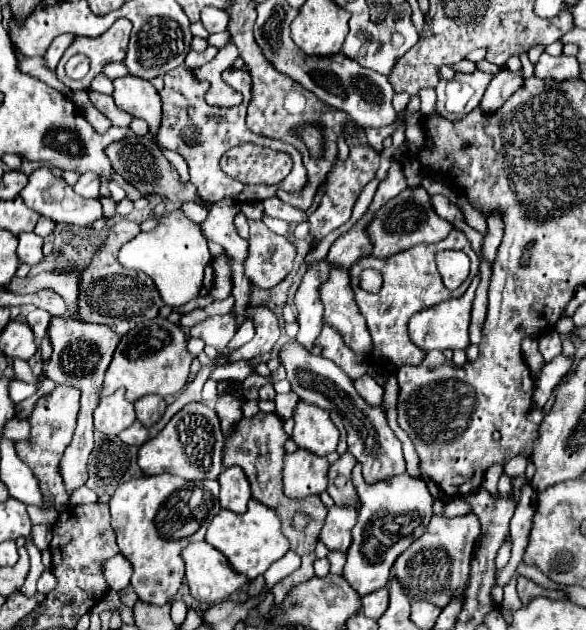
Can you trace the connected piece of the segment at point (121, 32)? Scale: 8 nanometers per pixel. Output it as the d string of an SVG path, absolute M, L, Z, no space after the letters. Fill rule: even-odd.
M120 18L112 24L108 32L104 32L98 38L82 38L78 36L74 44L64 52L56 67L56 75L70 90L90 90L90 82L102 74L106 64L122 62L126 56L128 36L130 36L132 24L126 18ZM75 54L86 54L90 58L90 74L82 80L70 80L66 78L65 65L69 58Z

